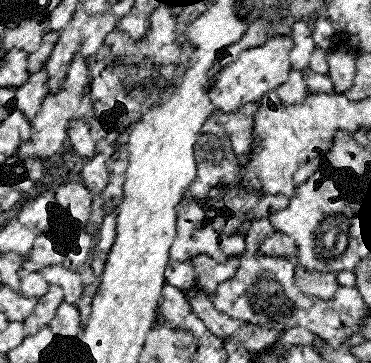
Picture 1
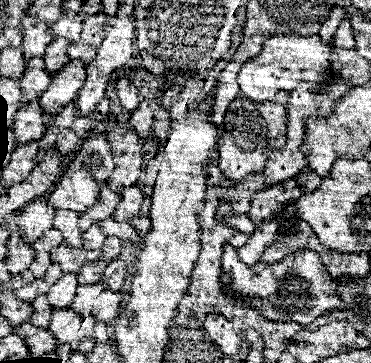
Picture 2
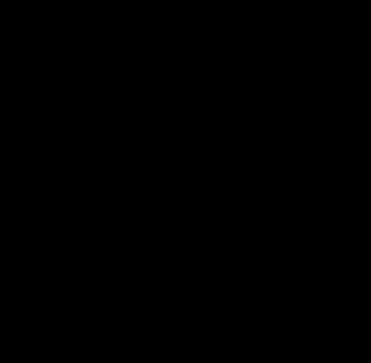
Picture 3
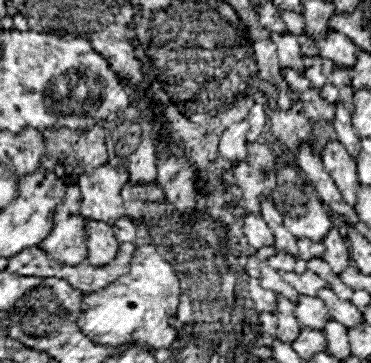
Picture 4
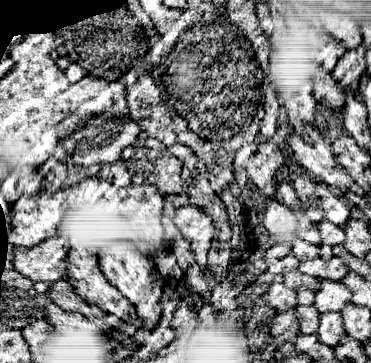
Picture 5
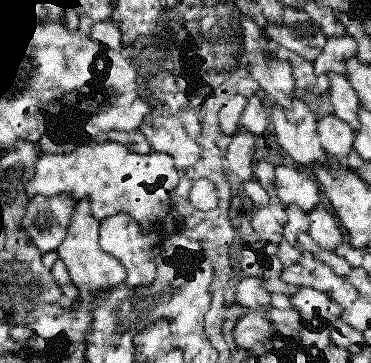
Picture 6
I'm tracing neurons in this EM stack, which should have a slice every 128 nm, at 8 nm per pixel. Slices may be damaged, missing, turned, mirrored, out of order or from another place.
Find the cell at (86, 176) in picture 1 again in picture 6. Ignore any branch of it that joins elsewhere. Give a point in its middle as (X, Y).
(229, 117)

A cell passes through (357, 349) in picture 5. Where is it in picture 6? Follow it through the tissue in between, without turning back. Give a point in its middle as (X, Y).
(335, 362)

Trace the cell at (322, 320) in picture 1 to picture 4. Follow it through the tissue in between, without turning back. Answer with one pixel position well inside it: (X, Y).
(134, 311)

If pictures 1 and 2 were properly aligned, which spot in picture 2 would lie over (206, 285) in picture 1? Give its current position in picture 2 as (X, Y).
(239, 272)

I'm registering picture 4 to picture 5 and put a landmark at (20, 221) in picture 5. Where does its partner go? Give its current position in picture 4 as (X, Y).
(5, 176)

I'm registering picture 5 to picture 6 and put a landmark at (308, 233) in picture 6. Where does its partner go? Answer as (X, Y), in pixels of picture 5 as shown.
(334, 238)

